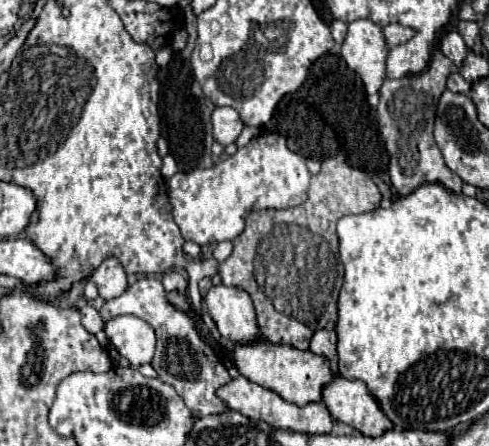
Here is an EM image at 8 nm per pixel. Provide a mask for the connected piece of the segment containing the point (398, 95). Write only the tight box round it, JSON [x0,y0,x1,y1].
[376,47,462,195]

